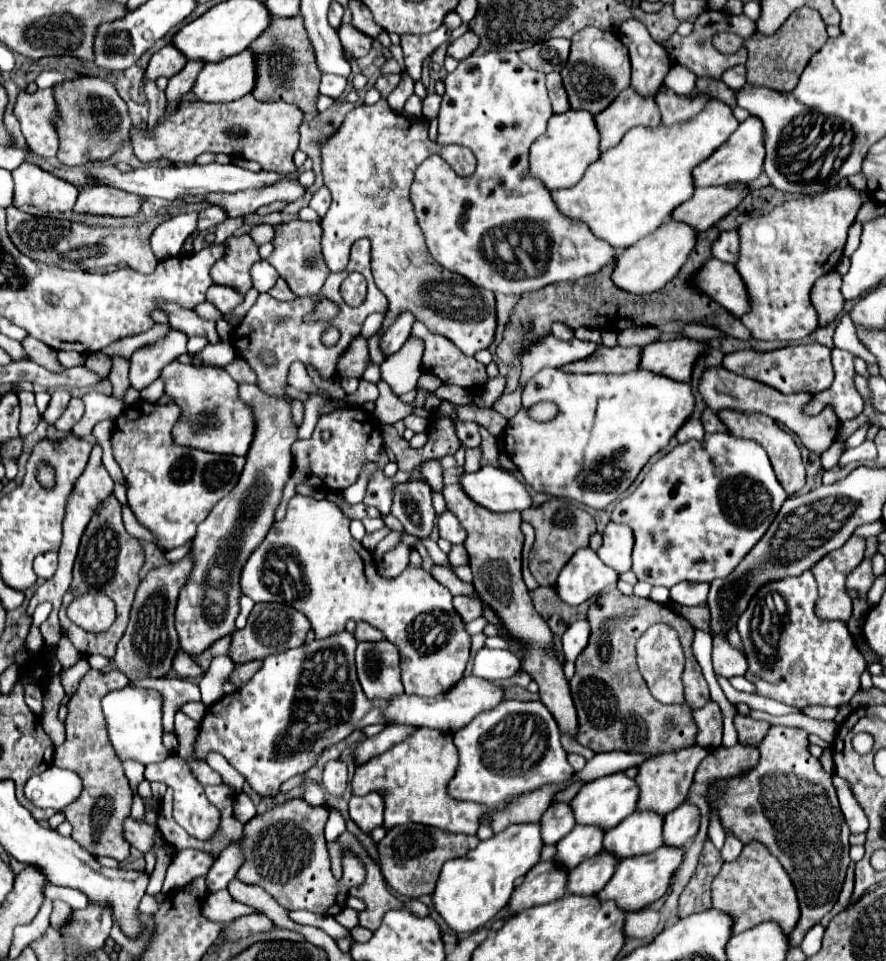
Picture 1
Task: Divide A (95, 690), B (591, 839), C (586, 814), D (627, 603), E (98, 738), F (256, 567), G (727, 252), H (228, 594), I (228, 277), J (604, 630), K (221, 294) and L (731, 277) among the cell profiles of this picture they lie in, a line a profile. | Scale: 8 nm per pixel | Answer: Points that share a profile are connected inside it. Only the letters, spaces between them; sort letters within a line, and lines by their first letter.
A E
B
C
D J
F
G
H
I
K
L

